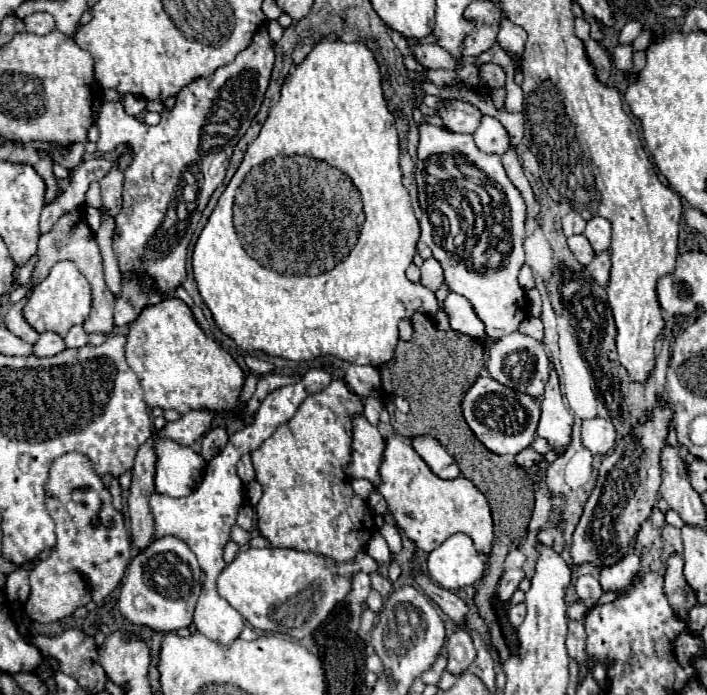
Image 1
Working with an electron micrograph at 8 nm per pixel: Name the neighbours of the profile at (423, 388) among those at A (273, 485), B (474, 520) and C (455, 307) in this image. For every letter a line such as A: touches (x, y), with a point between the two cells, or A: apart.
A: apart
B: touches (489, 507)
C: touches (470, 337)

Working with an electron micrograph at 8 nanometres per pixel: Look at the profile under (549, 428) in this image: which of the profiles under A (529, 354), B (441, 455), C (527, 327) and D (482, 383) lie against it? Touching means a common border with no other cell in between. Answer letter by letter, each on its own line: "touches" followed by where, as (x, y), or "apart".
A: touches (545, 386)
B: apart
C: apart
D: touches (538, 420)

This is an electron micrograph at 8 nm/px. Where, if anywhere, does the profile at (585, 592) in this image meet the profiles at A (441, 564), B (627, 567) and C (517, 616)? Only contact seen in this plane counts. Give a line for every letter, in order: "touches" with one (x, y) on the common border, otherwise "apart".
A: apart
B: touches (600, 585)
C: apart

